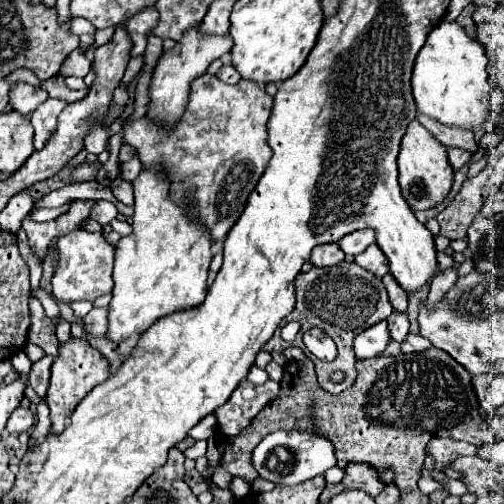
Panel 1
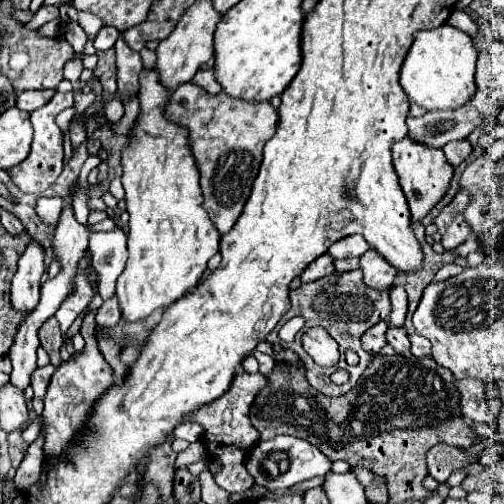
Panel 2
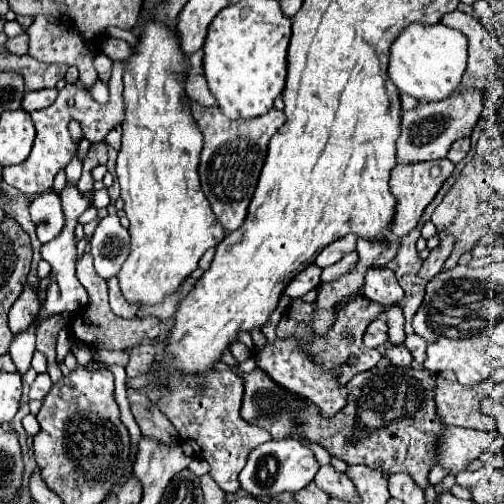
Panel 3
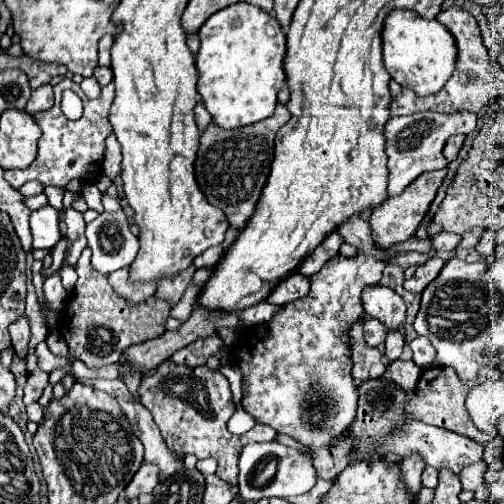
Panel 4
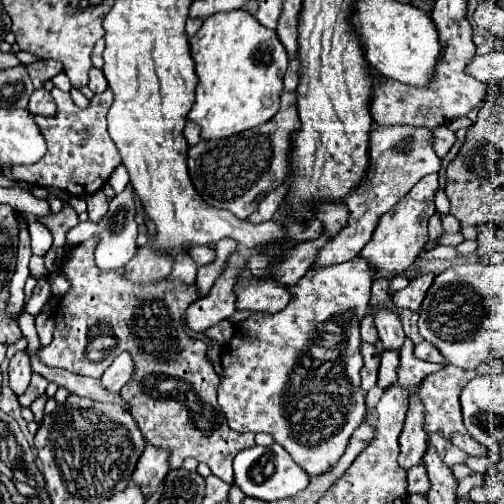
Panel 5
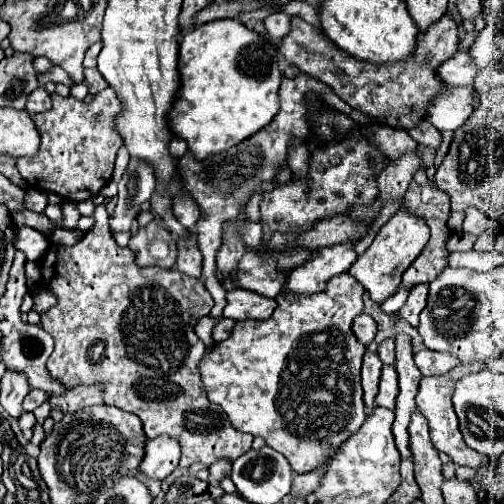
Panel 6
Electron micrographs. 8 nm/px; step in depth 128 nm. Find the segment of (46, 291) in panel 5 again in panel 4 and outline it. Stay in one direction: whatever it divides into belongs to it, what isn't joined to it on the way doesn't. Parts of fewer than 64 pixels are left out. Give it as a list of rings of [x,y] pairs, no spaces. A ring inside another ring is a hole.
[[[66,236],[62,237],[59,242],[54,246],[52,253],[52,266],[48,270],[42,270],[42,274],[46,278],[50,277],[54,272],[56,272],[64,260],[65,250],[67,246]]]

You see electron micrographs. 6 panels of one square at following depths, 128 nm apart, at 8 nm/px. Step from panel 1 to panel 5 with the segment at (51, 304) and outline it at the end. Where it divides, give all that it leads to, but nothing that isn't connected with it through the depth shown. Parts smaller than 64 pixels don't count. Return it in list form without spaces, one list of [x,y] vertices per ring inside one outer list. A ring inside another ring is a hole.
[[[16,352],[14,358],[10,360],[10,380],[8,380],[14,394],[20,396],[28,388],[30,376],[32,376],[30,356],[26,352]]]

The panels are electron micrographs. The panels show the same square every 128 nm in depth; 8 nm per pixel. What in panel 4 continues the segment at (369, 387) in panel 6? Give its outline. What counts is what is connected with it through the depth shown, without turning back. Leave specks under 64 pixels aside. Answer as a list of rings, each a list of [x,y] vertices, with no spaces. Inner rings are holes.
[[[360,316],[352,326],[350,326],[350,358],[352,358],[352,378],[356,382],[368,380],[382,376],[386,366],[382,362],[382,356],[378,348],[370,348],[364,342],[362,334],[362,324],[366,322],[366,316]]]

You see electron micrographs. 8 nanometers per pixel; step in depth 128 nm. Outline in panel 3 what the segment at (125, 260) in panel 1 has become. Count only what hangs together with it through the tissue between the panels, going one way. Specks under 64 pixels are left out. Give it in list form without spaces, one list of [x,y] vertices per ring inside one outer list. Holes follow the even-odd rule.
[[[148,22],[146,28],[144,28],[144,34],[140,36],[140,44],[136,48],[136,52],[128,58],[128,66],[124,70],[124,100],[126,100],[126,118],[122,122],[122,148],[118,152],[118,160],[116,160],[116,176],[118,176],[118,182],[120,182],[120,188],[122,188],[122,200],[124,200],[124,212],[130,220],[130,238],[132,238],[132,246],[130,246],[130,256],[128,260],[124,262],[120,274],[118,274],[118,280],[120,280],[120,290],[124,294],[124,298],[130,302],[130,304],[138,304],[138,306],[152,306],[152,304],[160,304],[166,296],[174,294],[178,290],[178,286],[198,268],[198,262],[200,258],[204,256],[204,252],[208,248],[214,248],[218,246],[218,242],[224,238],[224,228],[218,224],[218,220],[214,218],[212,210],[210,210],[210,204],[200,188],[200,180],[198,180],[198,154],[200,154],[200,148],[202,148],[202,134],[194,122],[194,118],[190,116],[188,108],[182,104],[182,96],[184,96],[184,84],[182,80],[186,78],[186,72],[188,72],[188,66],[184,62],[184,56],[180,52],[180,46],[178,46],[178,40],[176,40],[176,32],[174,28],[164,28],[164,24],[160,22]]]

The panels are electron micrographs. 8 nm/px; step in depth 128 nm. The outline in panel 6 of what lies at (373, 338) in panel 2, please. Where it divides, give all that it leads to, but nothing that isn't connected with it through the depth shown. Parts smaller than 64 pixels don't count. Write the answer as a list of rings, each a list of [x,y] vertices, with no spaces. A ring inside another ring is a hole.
[[[360,314],[360,316],[356,316],[356,320],[352,324],[352,330],[354,330],[356,338],[364,346],[368,346],[376,336],[376,320],[372,316],[368,316],[368,314]]]

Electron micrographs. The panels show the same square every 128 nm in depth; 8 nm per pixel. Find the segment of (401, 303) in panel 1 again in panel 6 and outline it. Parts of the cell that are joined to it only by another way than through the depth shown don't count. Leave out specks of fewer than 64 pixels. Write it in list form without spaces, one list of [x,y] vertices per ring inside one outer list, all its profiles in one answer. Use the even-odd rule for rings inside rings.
[[[386,364],[386,366],[382,368],[380,390],[378,390],[378,396],[376,396],[376,404],[394,410],[394,406],[396,406],[396,402],[394,402],[396,396],[398,396],[398,376],[396,376],[394,366]]]

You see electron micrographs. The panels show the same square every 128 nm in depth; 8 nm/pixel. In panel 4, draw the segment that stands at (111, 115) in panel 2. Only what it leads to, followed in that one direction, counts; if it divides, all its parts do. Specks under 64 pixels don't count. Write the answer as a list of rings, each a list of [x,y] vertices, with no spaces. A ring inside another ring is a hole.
[[[90,76],[90,78],[84,78],[82,80],[82,84],[80,84],[80,88],[84,90],[84,94],[88,96],[88,98],[96,98],[96,96],[100,96],[100,84],[94,80],[94,76]]]

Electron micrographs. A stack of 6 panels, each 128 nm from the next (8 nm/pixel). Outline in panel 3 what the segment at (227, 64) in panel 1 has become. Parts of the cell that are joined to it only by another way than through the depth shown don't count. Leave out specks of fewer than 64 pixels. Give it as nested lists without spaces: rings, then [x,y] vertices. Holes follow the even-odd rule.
[[[190,74],[186,78],[186,94],[200,102],[202,106],[214,106],[216,98],[212,98],[212,92],[208,88],[206,76],[204,74]]]

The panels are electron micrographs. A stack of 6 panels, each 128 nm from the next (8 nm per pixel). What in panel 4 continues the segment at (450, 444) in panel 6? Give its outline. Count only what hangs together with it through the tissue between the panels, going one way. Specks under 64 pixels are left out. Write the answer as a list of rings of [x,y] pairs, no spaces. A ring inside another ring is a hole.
[[[430,368],[430,370],[422,372],[422,378],[416,386],[416,398],[412,400],[412,404],[408,404],[408,412],[416,420],[422,420],[426,424],[434,424],[434,426],[464,434],[476,442],[486,444],[490,440],[490,436],[474,426],[474,422],[468,416],[466,404],[464,404],[472,386],[474,386],[474,382],[462,382],[456,376],[454,368]]]

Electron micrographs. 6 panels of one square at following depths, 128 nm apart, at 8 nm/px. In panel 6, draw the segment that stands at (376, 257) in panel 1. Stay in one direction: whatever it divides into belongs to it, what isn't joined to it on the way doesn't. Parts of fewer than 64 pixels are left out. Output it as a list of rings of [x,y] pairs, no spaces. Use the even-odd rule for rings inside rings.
[[[394,338],[384,340],[384,342],[378,346],[378,356],[380,356],[380,360],[382,360],[384,364],[394,364],[394,346],[396,346]]]

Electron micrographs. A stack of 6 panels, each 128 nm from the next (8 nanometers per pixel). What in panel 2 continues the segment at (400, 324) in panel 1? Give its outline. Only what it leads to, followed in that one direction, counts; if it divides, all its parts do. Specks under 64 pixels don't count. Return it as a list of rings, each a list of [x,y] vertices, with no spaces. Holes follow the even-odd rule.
[[[390,326],[388,332],[386,332],[386,340],[398,354],[408,354],[410,352],[410,340],[408,340],[408,334],[406,334],[404,326],[400,326],[400,328]]]

